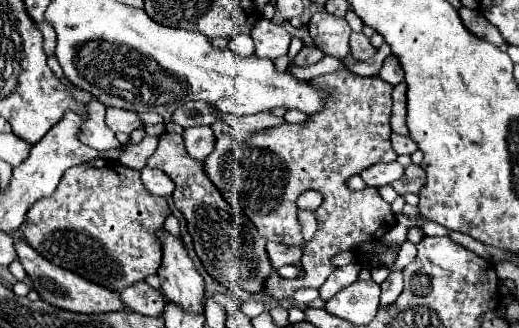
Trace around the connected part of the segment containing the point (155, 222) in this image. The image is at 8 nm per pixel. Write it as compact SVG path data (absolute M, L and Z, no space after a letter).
M103 160L103 164L83 164L69 168L53 196L41 198L29 208L21 232L27 242L49 262L71 270L103 288L121 292L127 286L157 272L161 264L161 244L153 232L163 228L167 214L169 206L165 198L153 196L145 190L139 170L127 168L115 160Z

